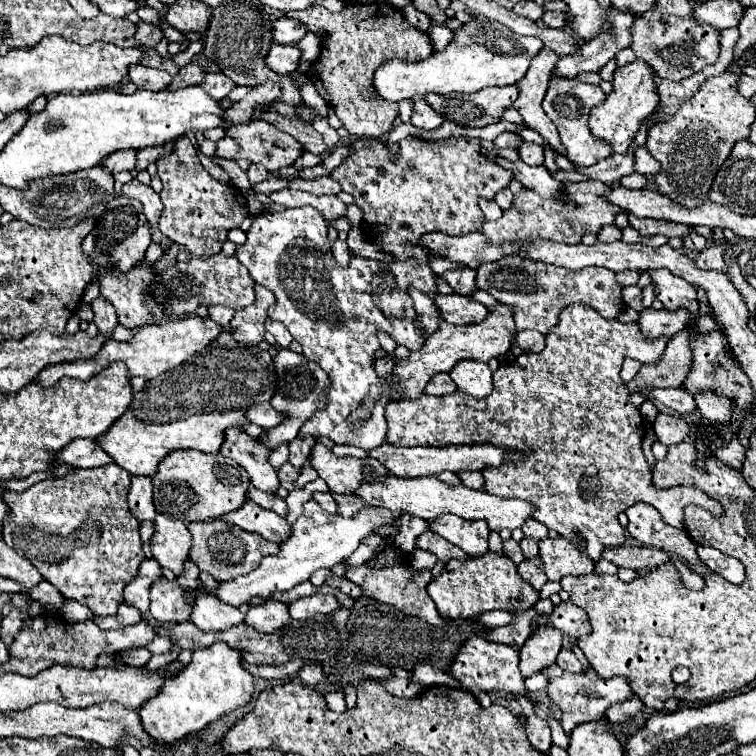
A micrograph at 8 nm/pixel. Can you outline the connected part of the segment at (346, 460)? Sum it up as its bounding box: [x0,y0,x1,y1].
[312,443,390,495]

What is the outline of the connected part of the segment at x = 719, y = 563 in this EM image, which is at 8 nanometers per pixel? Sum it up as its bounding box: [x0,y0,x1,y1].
[698,547,744,585]

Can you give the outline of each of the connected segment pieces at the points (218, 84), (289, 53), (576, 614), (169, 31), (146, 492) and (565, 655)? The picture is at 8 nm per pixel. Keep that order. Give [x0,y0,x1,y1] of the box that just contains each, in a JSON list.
[[198,73,236,101],[268,45,300,75],[550,603,590,639],[160,21,188,43],[128,477,156,521],[556,649,584,673]]

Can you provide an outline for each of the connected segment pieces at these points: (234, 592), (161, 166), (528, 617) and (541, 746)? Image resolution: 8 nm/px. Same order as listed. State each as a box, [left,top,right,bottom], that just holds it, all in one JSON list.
[[216,499,400,607],[156,137,248,257],[484,609,538,649],[518,697,552,754]]

